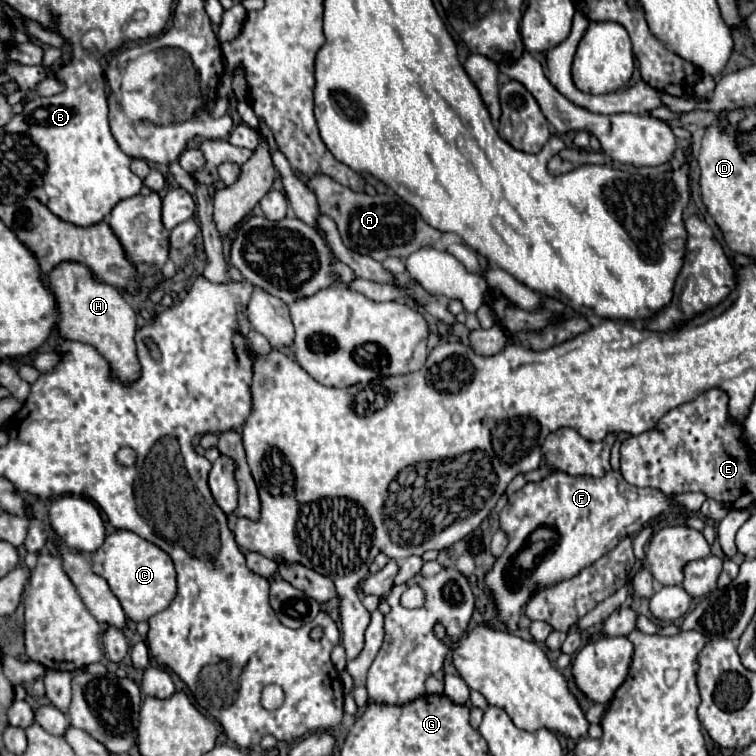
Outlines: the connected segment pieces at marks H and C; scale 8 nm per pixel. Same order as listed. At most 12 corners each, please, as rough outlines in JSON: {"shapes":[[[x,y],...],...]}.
{"shapes":[[[79,262],[49,272],[59,332],[137,380],[135,312]],[[127,530],[105,538],[93,572],[127,618],[177,594],[169,554]]]}

